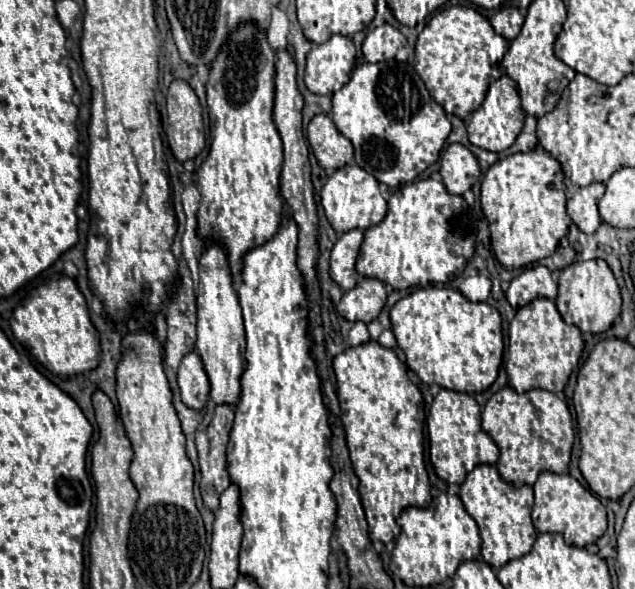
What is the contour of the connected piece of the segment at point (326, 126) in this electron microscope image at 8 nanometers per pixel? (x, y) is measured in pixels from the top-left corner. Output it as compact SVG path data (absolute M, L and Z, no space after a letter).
M317 114L307 126L307 140L321 168L327 172L353 162L353 144L345 138L327 114Z

